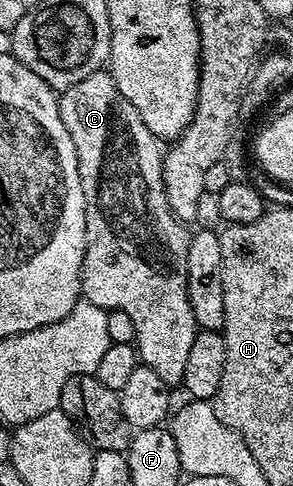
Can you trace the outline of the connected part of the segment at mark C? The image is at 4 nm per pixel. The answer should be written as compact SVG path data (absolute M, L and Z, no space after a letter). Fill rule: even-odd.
M110 70L94 71L85 81L77 81L77 85L66 88L59 95L59 112L61 121L65 121L65 129L69 129L69 137L73 137L73 149L77 153L77 169L81 177L81 189L85 193L85 213L87 214L87 244L83 254L83 273L81 276L81 295L86 302L102 307L104 311L124 311L129 313L135 330L135 350L139 352L142 366L153 369L161 381L168 385L182 384L185 377L185 361L189 357L189 348L193 345L193 337L197 330L193 309L189 305L189 289L187 288L187 270L189 269L189 241L191 235L188 228L169 209L169 201L163 184L163 157L160 140L141 121L137 109L129 105L127 98L117 89L117 81L113 81Z

